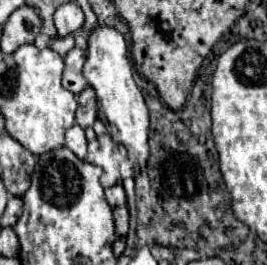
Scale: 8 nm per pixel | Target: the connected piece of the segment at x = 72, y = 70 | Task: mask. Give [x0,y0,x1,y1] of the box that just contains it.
[63,47,87,95]

